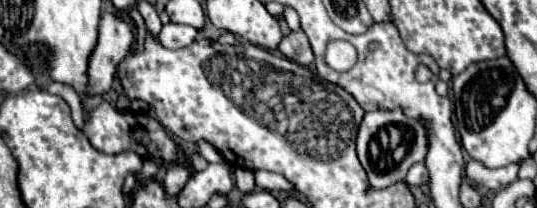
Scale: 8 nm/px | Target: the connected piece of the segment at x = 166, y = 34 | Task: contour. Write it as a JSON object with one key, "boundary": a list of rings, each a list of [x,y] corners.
{"boundary":[[[168,23],[168,25],[162,27],[158,39],[168,49],[180,49],[180,47],[190,45],[196,39],[196,35],[198,35],[198,31],[194,27],[178,25],[178,23]]]}

